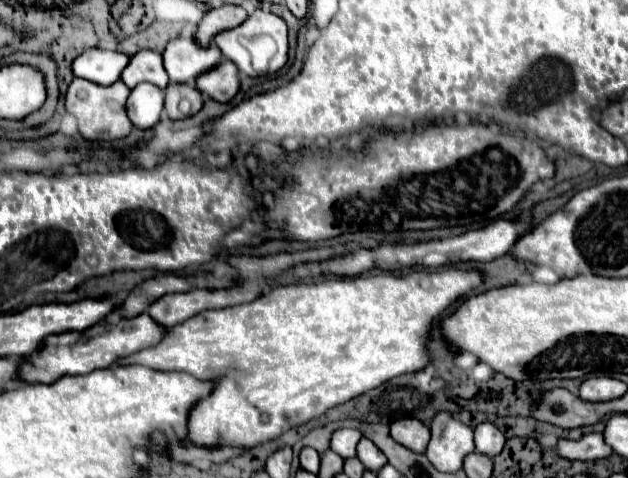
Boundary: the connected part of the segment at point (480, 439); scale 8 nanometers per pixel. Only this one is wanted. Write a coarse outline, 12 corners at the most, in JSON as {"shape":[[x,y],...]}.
{"shape":[[493,423],[475,427],[475,451],[495,457],[505,435]]}

